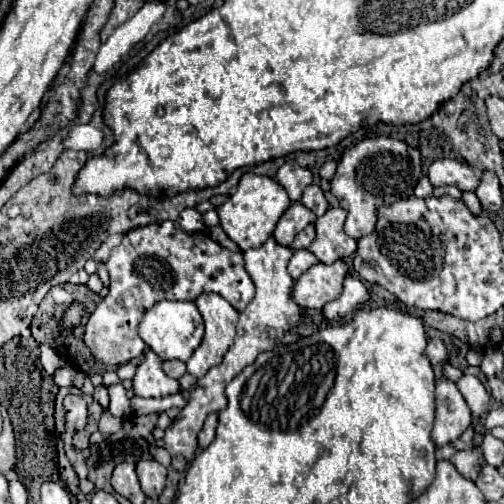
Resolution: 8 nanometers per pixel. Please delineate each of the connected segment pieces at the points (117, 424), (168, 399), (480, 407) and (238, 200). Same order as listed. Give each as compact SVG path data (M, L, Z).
M108 410L102 414L102 418L100 418L100 432L102 434L114 434L114 432L118 432L118 430L122 430L122 420L120 418L116 418L116 416L112 416Z
M170 394L170 396L162 396L162 398L134 396L130 400L130 404L132 404L136 414L160 414L160 412L166 412L168 408L172 408L172 406L178 406L178 408L186 406L182 394Z
M464 374L456 384L458 384L458 390L462 392L462 396L466 398L466 402L472 410L474 422L480 422L482 416L488 412L488 406L490 406L490 392L472 374Z
M246 172L238 182L236 192L232 196L228 196L228 200L218 208L220 226L242 250L258 248L270 238L276 222L290 208L290 204L292 202L288 198L284 186L276 178Z

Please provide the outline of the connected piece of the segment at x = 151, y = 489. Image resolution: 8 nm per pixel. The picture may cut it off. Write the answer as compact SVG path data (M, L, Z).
M140 460L136 464L136 472L144 494L156 500L166 486L166 468L156 460Z

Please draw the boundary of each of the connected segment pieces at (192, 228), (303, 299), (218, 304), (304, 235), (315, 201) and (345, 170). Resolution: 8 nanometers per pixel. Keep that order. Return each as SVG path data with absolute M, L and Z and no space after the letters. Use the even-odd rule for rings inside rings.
M186 208L180 212L180 218L178 218L178 224L184 232L192 234L192 232L202 232L206 230L206 224L202 220L202 214L196 210L196 208Z
M336 260L334 264L314 264L294 284L294 300L304 310L318 310L326 302L342 294L342 282L348 274L348 264Z
M218 294L198 296L196 308L204 318L206 334L202 338L202 344L194 350L194 354L186 362L186 366L188 374L202 378L212 366L222 362L224 354L234 342L238 312Z
M308 224L298 236L296 236L296 240L292 242L292 250L298 250L298 248L308 248L310 244L312 244L312 240L316 238L316 232L314 232L314 224Z
M310 184L302 196L300 196L300 204L304 204L308 210L312 210L316 216L322 216L328 210L328 200L324 198L324 192L318 184Z
M376 136L366 138L352 146L338 162L338 170L330 182L332 194L340 200L340 206L348 210L344 232L356 240L372 234L378 220L376 216L378 208L410 198L420 176L422 176L420 150L410 148L402 140L390 136Z

